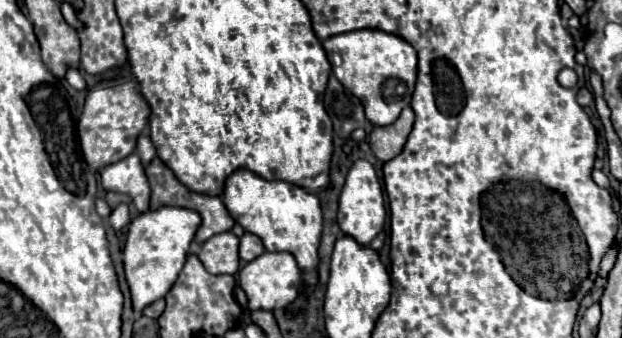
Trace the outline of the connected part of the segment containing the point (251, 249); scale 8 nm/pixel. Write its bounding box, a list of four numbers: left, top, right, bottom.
[239,233,265,261]

